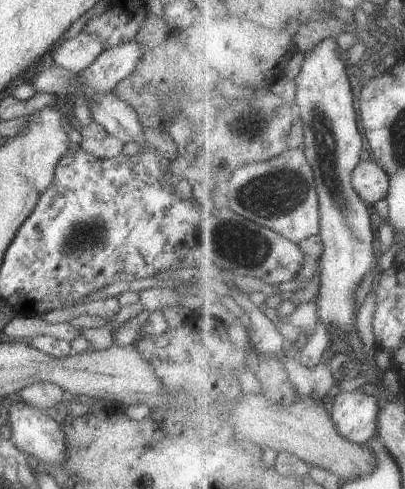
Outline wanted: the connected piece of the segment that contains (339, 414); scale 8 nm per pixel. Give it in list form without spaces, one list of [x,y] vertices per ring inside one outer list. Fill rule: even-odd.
[[[357,388],[339,393],[331,414],[342,437],[366,446],[372,437],[379,436],[381,411],[378,397]]]

